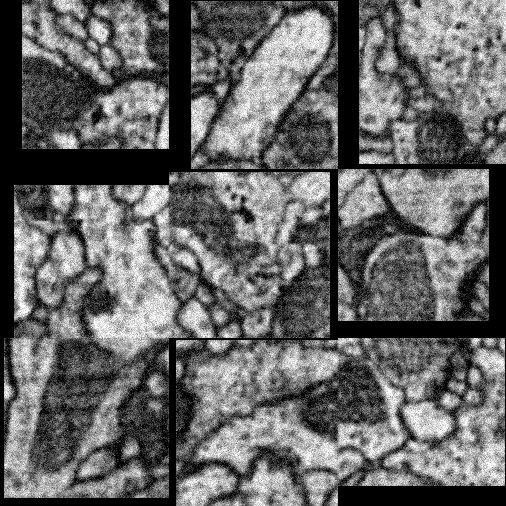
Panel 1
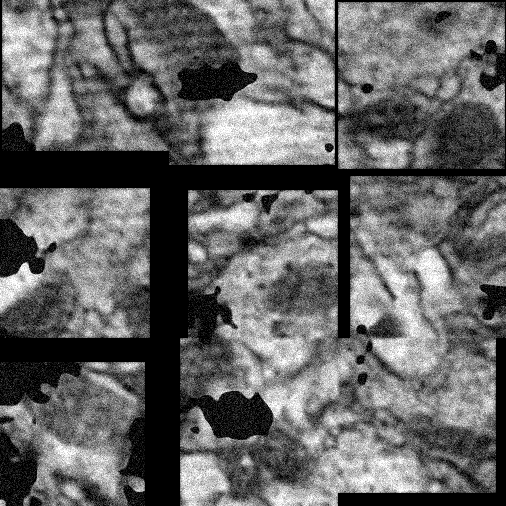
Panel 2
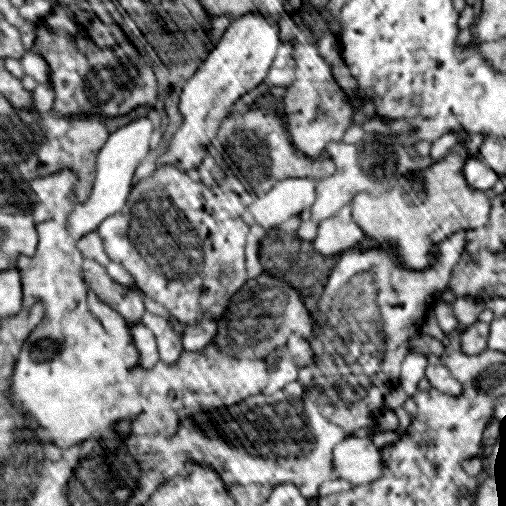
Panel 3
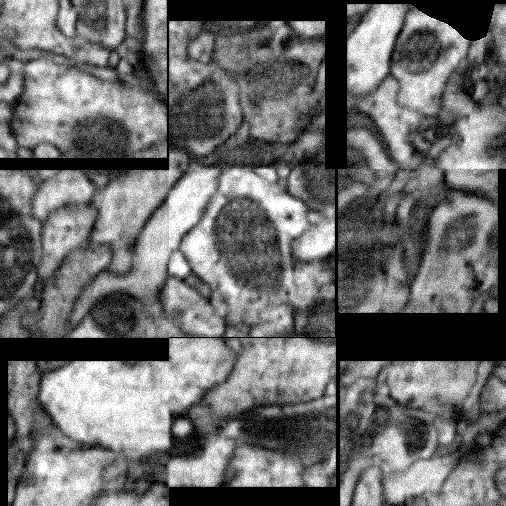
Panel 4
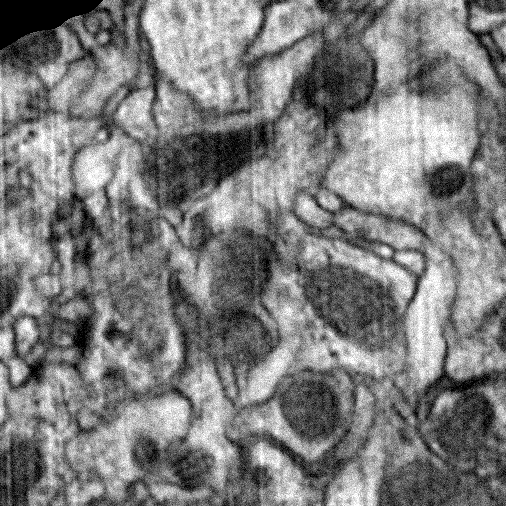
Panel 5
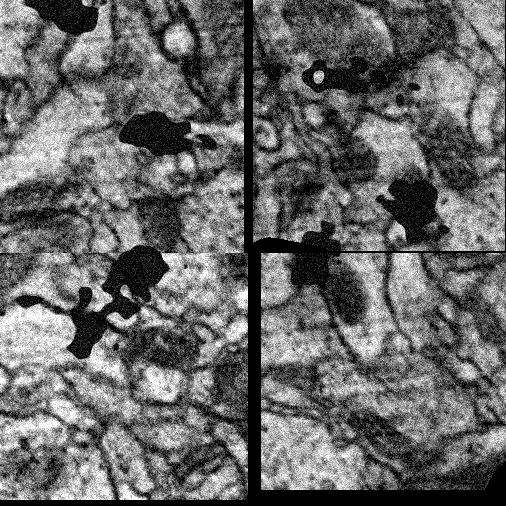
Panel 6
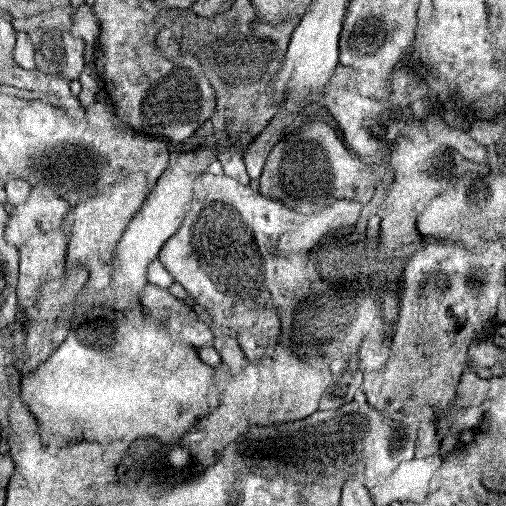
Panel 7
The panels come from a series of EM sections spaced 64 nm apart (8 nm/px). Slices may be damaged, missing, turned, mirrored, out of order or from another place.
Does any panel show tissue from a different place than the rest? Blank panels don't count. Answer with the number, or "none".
none

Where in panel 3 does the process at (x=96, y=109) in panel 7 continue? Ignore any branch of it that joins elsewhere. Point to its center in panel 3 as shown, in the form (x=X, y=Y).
(x=44, y=96)

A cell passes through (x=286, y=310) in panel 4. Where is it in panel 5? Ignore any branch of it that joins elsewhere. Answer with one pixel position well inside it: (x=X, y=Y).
(x=290, y=229)

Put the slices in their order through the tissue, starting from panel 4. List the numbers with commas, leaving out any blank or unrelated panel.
4, 7, 5, 3, 1, 2, 6

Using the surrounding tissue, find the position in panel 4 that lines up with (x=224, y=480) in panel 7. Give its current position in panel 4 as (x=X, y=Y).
(x=224, y=456)

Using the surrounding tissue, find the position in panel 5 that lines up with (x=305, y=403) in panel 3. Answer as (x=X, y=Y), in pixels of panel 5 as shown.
(x=156, y=206)

